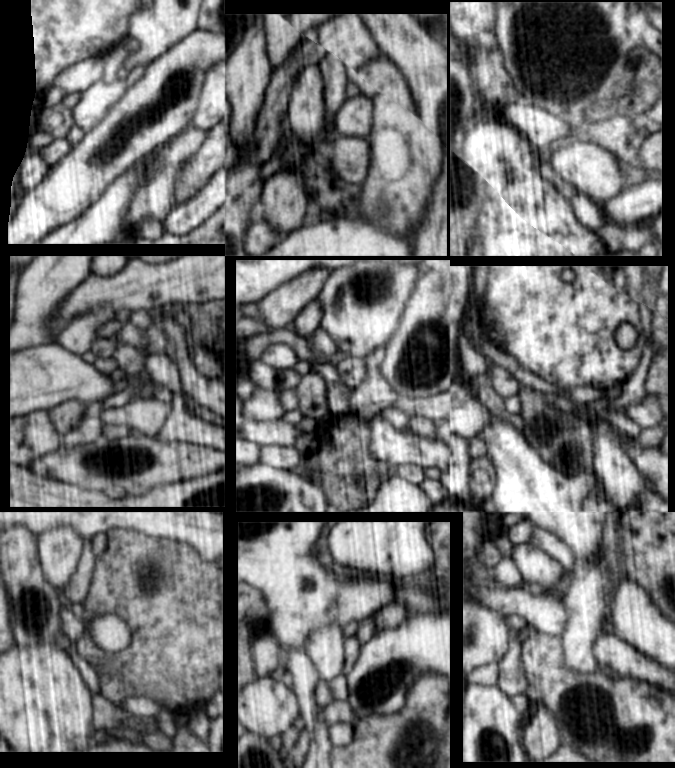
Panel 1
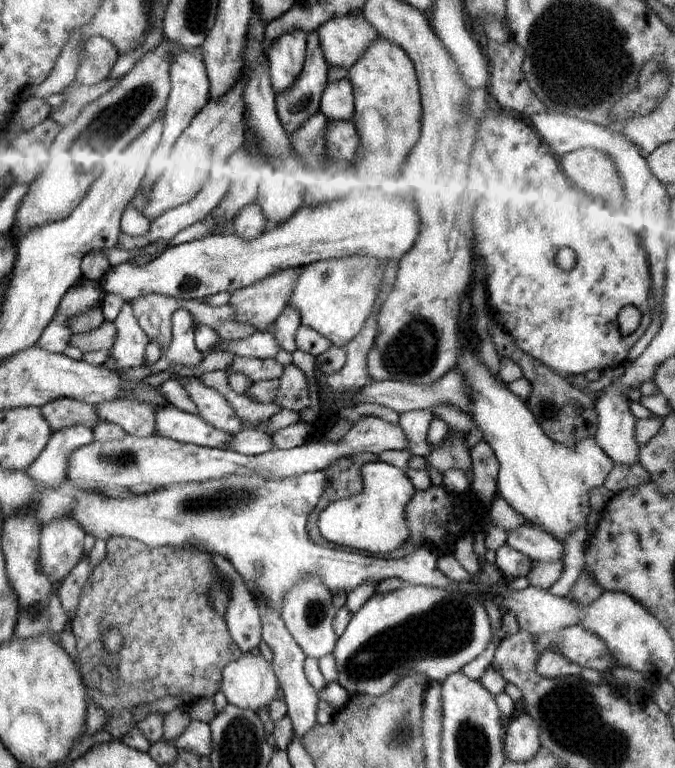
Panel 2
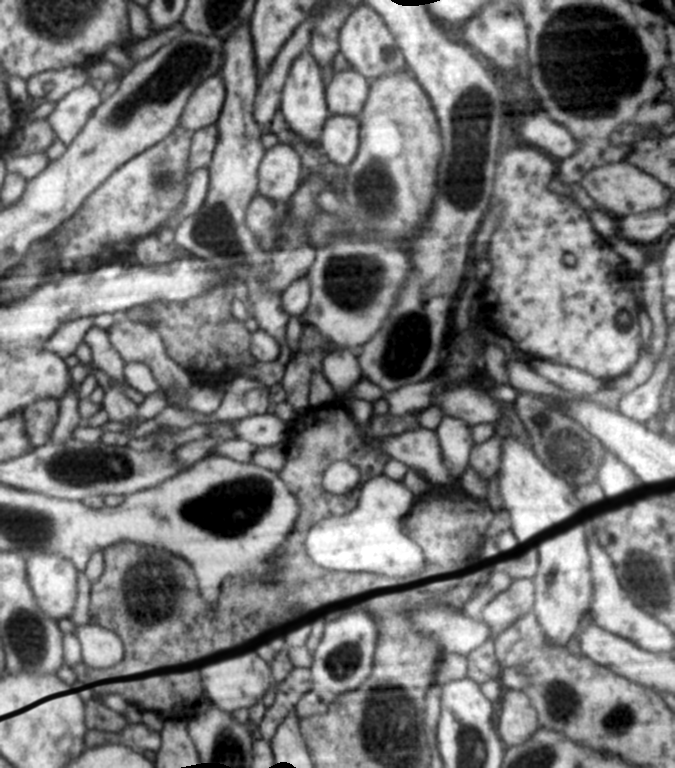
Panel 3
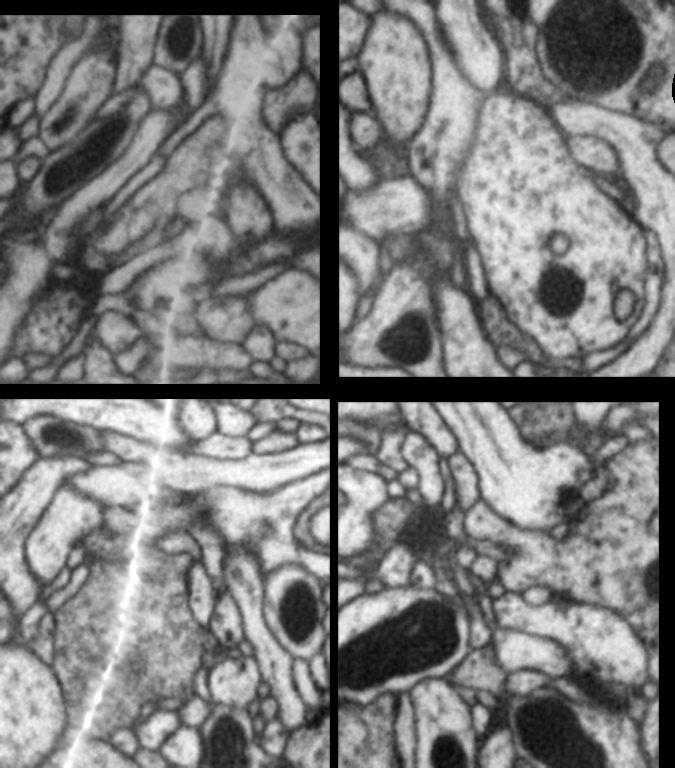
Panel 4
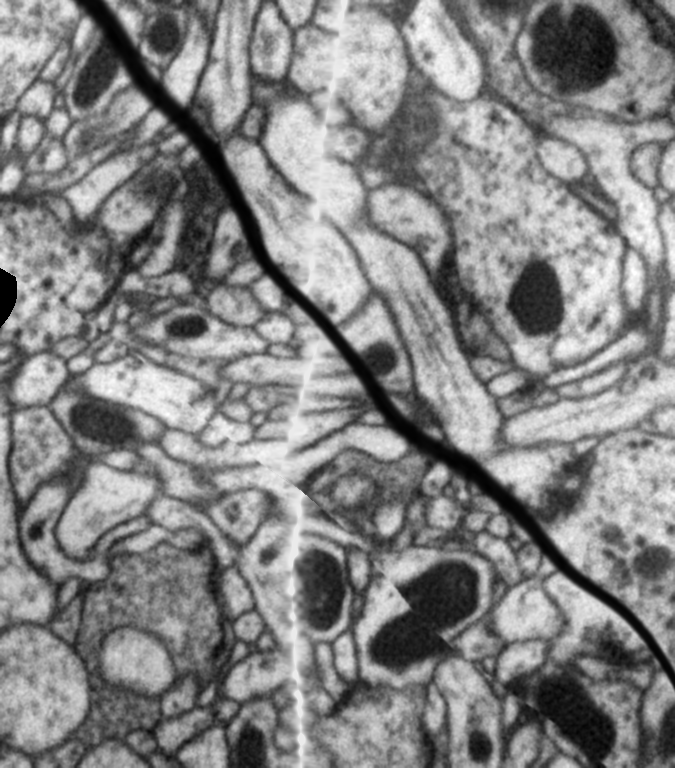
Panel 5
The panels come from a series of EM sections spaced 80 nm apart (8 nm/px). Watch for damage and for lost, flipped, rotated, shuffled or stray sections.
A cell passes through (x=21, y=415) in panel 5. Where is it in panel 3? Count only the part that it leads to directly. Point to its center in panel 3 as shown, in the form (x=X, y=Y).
(x=6, y=438)

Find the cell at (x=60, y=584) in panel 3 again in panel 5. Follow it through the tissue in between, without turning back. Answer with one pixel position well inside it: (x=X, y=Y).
(x=105, y=498)

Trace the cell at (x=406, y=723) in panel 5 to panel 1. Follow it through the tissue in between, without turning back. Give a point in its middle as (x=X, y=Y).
(x=395, y=767)

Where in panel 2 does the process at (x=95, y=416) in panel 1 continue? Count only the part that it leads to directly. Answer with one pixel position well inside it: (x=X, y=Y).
(x=49, y=470)

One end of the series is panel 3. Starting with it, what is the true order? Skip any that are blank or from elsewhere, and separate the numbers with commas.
3, 1, 2, 4, 5

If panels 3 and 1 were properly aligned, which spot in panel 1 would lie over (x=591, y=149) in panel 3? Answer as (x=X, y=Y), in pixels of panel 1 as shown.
(x=562, y=133)

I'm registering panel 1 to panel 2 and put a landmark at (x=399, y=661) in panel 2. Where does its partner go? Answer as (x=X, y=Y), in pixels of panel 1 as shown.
(x=415, y=679)

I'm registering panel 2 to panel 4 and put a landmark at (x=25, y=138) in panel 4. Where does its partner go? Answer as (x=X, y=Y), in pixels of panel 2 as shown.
(x=36, y=114)

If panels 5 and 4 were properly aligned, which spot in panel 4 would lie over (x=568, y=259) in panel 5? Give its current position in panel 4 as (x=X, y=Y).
(x=593, y=250)

